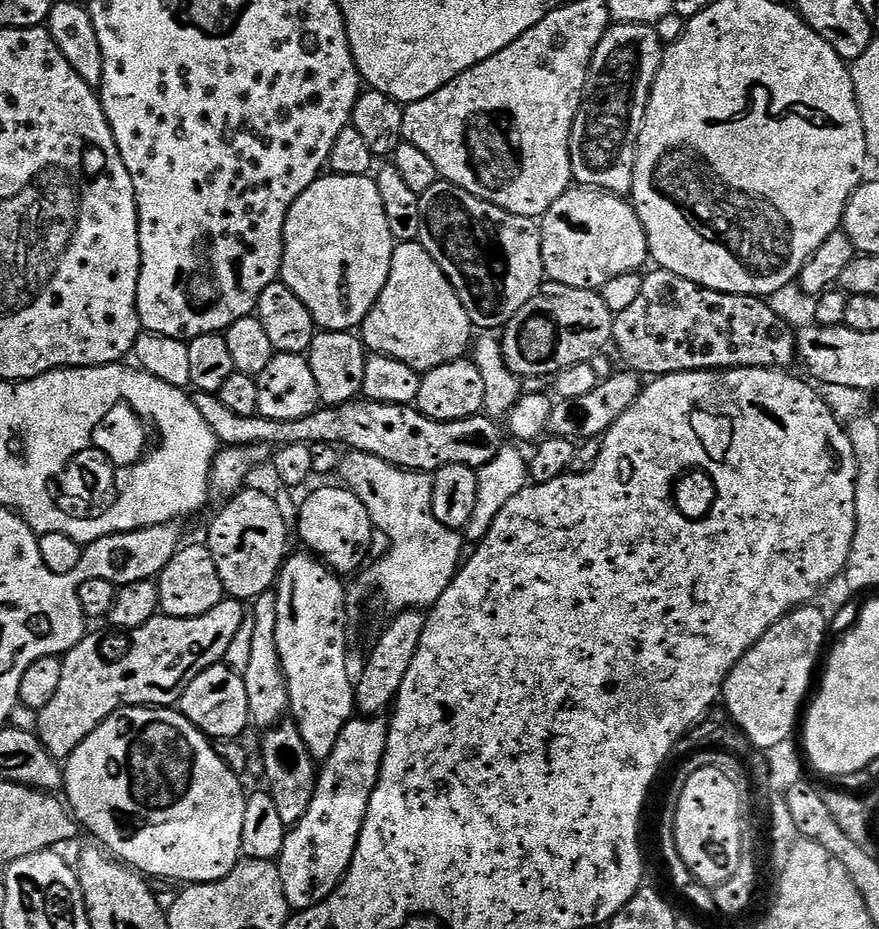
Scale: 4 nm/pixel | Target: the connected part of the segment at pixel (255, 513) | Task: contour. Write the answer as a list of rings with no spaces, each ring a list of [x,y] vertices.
[[[252,486],[245,487],[243,491],[237,493],[224,505],[226,505],[224,512],[218,513],[208,528],[206,546],[214,558],[214,566],[218,566],[218,578],[222,578],[225,593],[234,600],[252,602],[277,583],[280,570],[290,552],[288,549],[290,524],[284,521],[284,512],[276,505],[275,498],[267,496],[264,492],[259,492]]]

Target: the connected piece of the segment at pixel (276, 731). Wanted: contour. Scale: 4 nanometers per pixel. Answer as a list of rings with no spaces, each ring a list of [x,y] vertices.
[[[281,722],[275,728],[269,728],[264,736],[264,776],[268,779],[266,791],[278,805],[278,814],[286,825],[294,825],[310,810],[310,802],[314,798],[318,779],[318,764],[312,759],[310,750],[306,750],[306,742],[302,742],[302,734],[295,722]]]

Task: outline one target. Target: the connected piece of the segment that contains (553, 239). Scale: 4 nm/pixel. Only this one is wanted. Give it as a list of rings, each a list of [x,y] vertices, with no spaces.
[[[573,186],[562,194],[562,198],[558,198],[558,202],[554,202],[554,206],[550,206],[539,225],[544,275],[553,284],[599,290],[606,282],[610,282],[610,278],[618,278],[618,274],[640,272],[643,264],[650,260],[646,230],[635,208],[625,197],[615,196],[612,192]]]

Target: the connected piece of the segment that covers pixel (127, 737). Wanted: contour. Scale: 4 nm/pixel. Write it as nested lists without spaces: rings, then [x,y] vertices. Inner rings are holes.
[[[151,706],[119,708],[114,715],[106,718],[106,722],[102,722],[98,726],[98,730],[94,730],[94,734],[86,737],[68,755],[62,771],[64,774],[62,792],[68,795],[66,804],[70,809],[71,815],[84,828],[85,826],[88,827],[101,840],[97,841],[111,855],[119,858],[128,867],[136,869],[137,872],[145,877],[161,876],[164,880],[185,880],[188,884],[207,886],[213,884],[216,880],[226,878],[226,874],[230,874],[230,870],[234,870],[234,866],[242,858],[244,851],[242,846],[242,828],[246,822],[246,791],[244,792],[243,786],[240,785],[241,777],[229,770],[226,762],[222,762],[222,758],[218,758],[213,741],[192,725],[179,710],[153,708]]]

